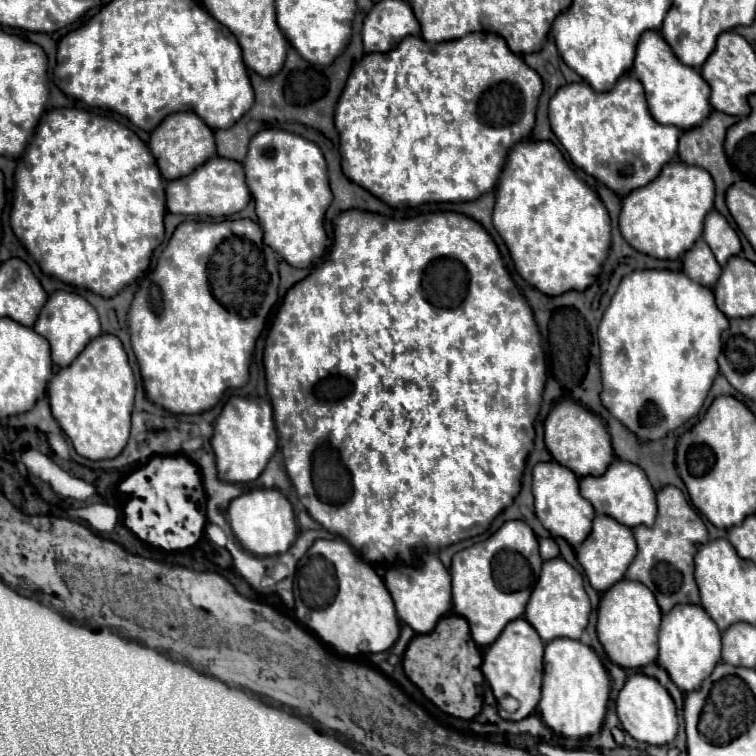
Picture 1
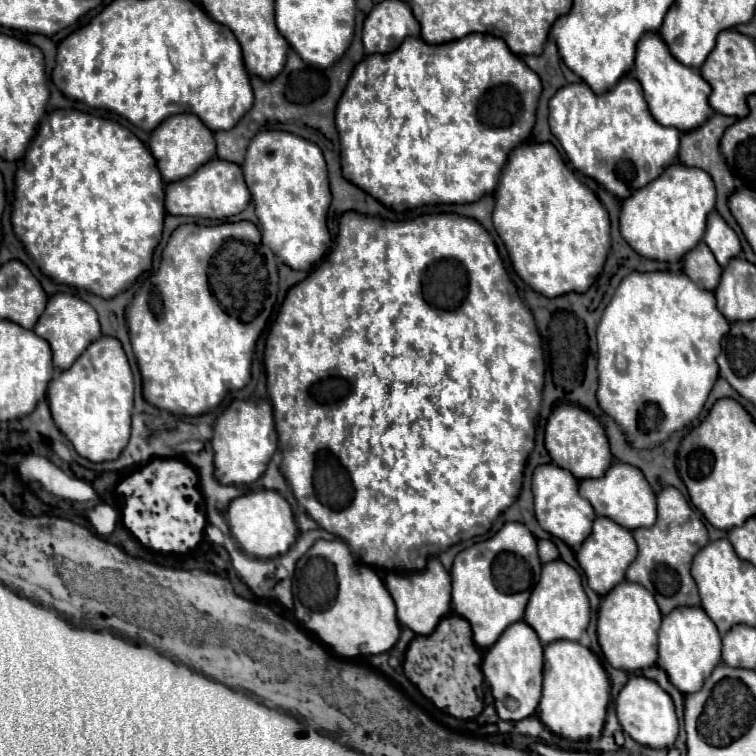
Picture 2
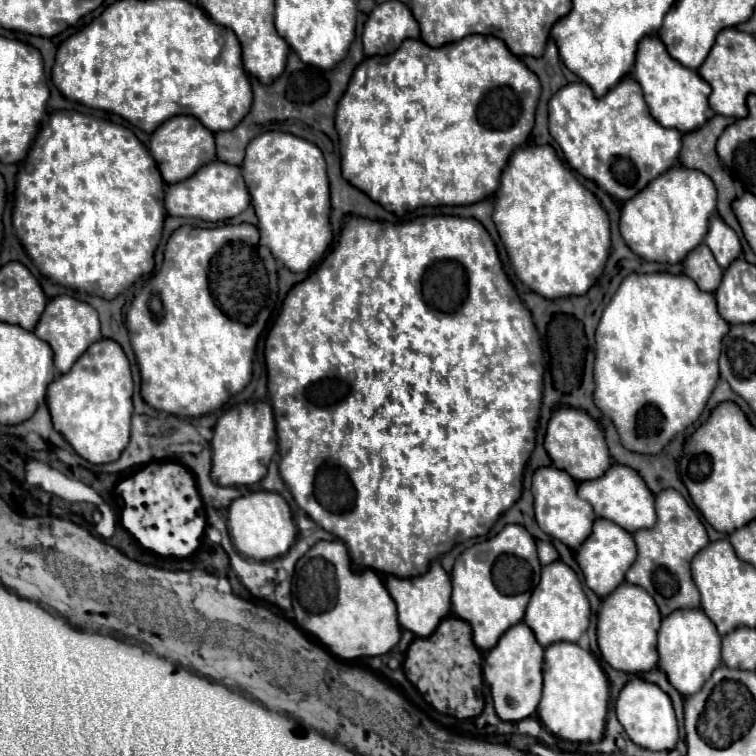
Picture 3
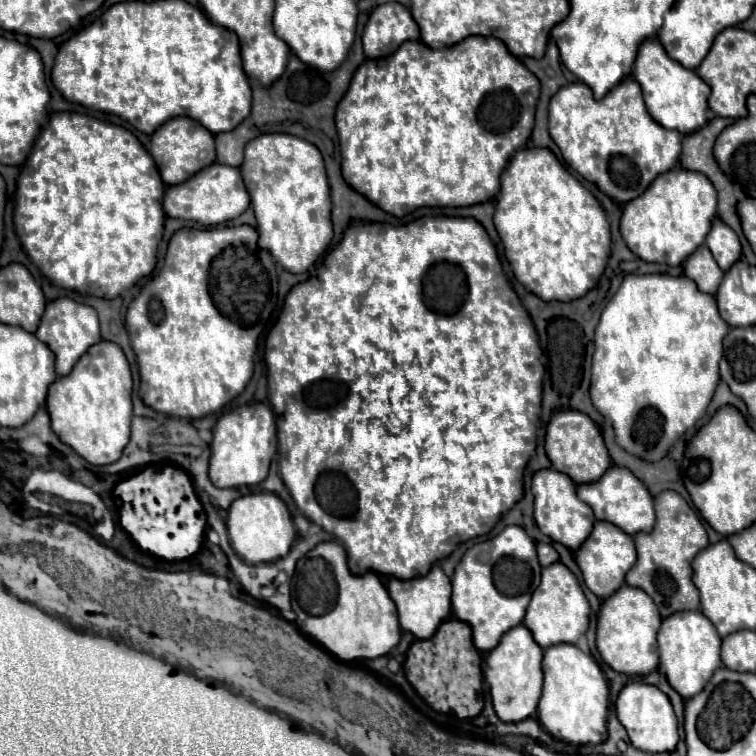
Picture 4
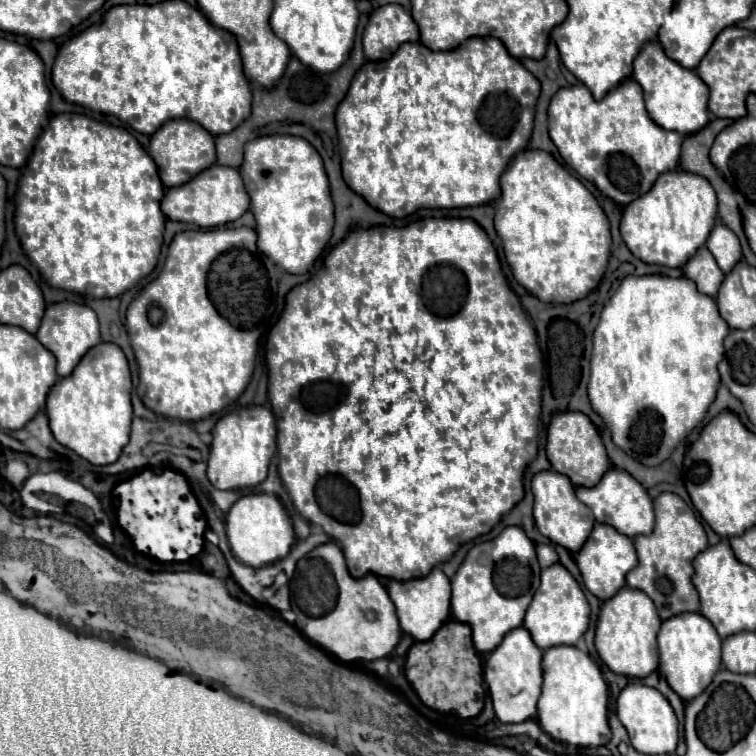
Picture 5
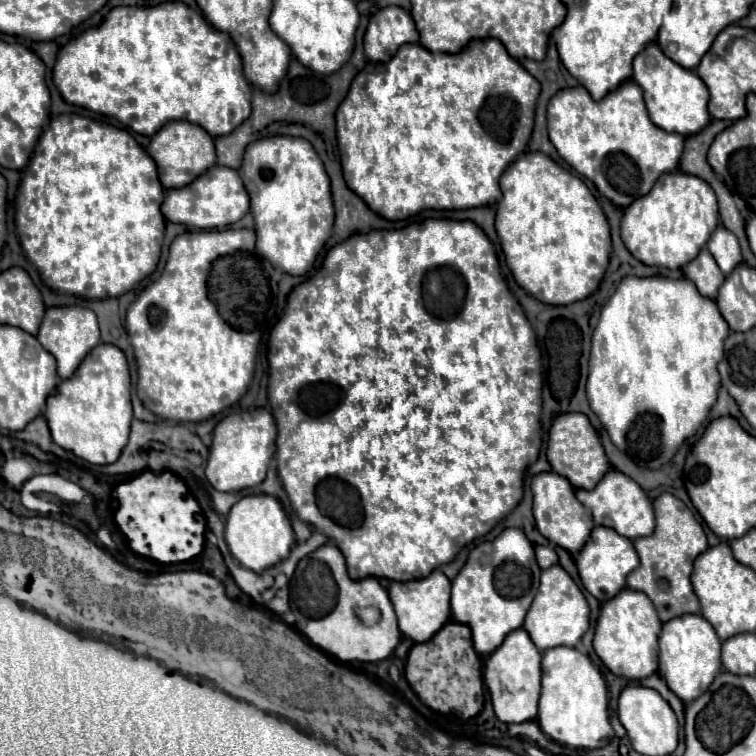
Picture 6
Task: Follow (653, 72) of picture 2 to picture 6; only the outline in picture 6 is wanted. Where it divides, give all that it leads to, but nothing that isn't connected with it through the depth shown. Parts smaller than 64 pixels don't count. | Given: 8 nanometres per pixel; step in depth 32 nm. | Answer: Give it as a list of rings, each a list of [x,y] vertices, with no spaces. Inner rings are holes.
[[[650,42],[634,60],[634,80],[644,90],[644,102],[650,114],[650,120],[666,130],[666,132],[678,132],[682,136],[692,136],[700,132],[710,122],[708,112],[708,88],[700,80],[698,74],[692,70],[682,68],[664,52],[656,42]]]

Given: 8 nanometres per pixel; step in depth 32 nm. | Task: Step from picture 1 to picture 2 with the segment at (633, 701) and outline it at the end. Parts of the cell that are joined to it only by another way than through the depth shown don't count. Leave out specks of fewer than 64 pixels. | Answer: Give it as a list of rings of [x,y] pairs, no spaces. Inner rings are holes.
[[[630,676],[626,686],[620,690],[616,698],[616,714],[622,724],[622,730],[630,734],[632,740],[638,744],[646,744],[652,748],[666,748],[672,746],[678,736],[678,718],[674,710],[672,698],[658,686],[658,682],[644,678],[644,676]]]

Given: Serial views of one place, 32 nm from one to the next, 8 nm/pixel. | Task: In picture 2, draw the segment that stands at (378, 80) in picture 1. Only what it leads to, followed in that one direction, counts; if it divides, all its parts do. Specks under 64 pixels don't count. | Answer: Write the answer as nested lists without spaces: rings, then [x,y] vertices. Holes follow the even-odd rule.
[[[468,34],[444,44],[406,38],[390,54],[370,54],[356,64],[336,106],[342,174],[384,206],[404,212],[424,204],[466,204],[496,190],[508,152],[530,138],[542,82],[494,34]]]

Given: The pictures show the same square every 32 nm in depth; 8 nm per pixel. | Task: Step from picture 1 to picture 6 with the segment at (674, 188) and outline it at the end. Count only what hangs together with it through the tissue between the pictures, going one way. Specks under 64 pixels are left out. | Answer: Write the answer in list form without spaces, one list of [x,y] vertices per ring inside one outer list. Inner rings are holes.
[[[678,170],[660,176],[660,180],[656,180],[652,190],[644,198],[634,200],[624,210],[620,232],[622,242],[626,244],[626,248],[634,258],[638,258],[648,266],[666,266],[676,270],[688,264],[688,260],[692,260],[692,256],[700,252],[700,248],[708,242],[708,236],[712,234],[712,228],[716,228],[716,224],[718,224],[718,202],[716,194],[712,192],[712,186],[706,180],[700,180],[698,176],[688,176],[686,172]]]

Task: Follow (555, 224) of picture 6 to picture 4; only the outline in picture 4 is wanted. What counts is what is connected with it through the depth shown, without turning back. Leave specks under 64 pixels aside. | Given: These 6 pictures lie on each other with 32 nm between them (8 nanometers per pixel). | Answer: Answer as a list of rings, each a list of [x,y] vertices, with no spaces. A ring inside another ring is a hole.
[[[520,148],[500,178],[500,192],[494,200],[494,224],[506,250],[506,258],[518,282],[542,300],[574,300],[584,296],[600,280],[610,254],[610,224],[604,208],[570,172],[550,148]]]

